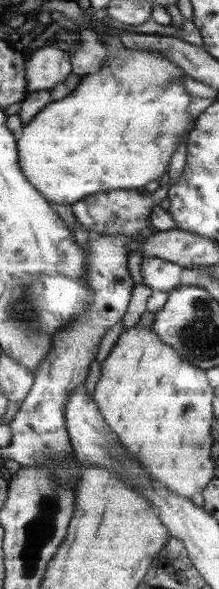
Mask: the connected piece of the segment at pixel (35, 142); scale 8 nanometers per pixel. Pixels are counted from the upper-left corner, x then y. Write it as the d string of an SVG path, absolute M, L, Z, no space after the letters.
M125 47L124 52L119 52L118 54L109 55L108 60L102 63L101 69L93 72L92 74L87 74L86 76L82 76L81 83L79 87L70 96L65 97L61 101L52 101L49 105L46 105L43 108L43 111L35 117L33 121L27 127L23 128L19 134L18 138L18 157L20 159L20 163L22 165L23 171L26 173L26 176L30 179L30 182L37 187L37 189L53 204L61 204L62 206L70 206L74 204L76 201L82 200L84 197L93 195L94 193L111 191L114 189L141 189L141 187L147 187L149 183L153 183L153 181L157 181L157 179L161 179L167 171L169 171L169 165L171 165L171 157L173 157L173 153L177 151L177 147L179 147L179 143L181 143L181 137L186 135L188 143L188 136L190 132L192 132L196 128L197 119L195 119L190 114L190 105L192 105L192 101L194 101L194 95L189 93L187 86L184 82L184 77L189 76L188 73L177 63L171 61L171 58L168 58L164 53L156 52L155 50L144 50L143 48L127 48Z

